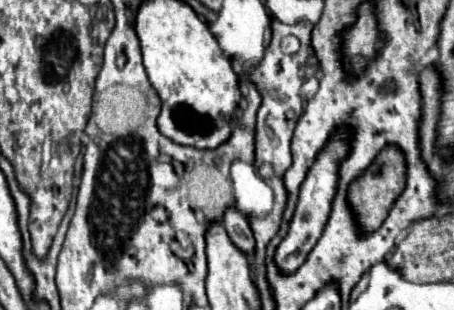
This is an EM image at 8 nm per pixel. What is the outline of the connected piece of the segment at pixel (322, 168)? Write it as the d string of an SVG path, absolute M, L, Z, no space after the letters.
M340 130L332 138L332 142L328 142L328 146L318 154L312 170L308 172L308 178L304 180L304 186L300 188L298 206L292 216L288 234L278 244L276 254L274 254L274 262L282 274L294 274L304 264L304 258L308 256L312 246L318 242L318 238L324 230L324 222L328 220L328 214L330 214L332 194L336 194L336 166L340 164L340 158L346 156L346 152L348 152L348 134Z

